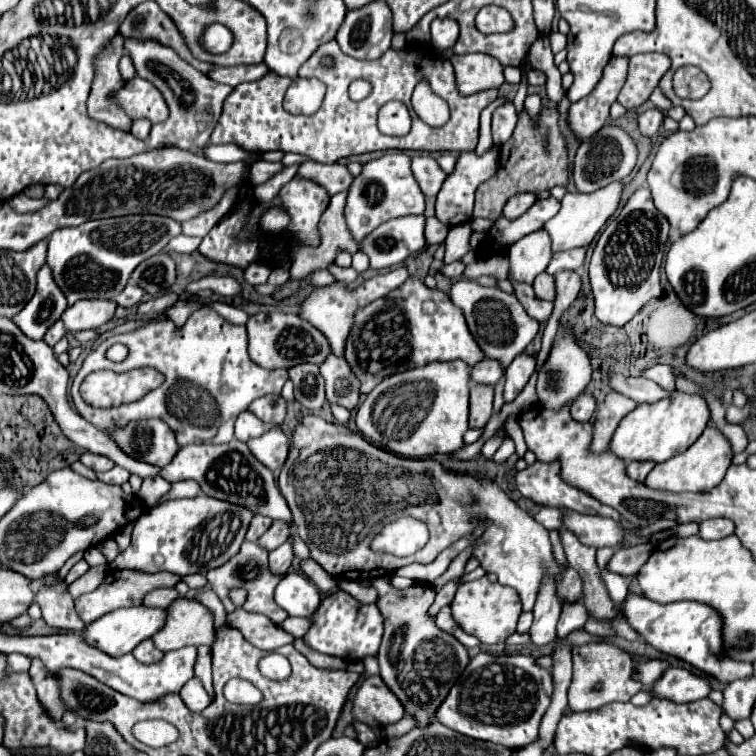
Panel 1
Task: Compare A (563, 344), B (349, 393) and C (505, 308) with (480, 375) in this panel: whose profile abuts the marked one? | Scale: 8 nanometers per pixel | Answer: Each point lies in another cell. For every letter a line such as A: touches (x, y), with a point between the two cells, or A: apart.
A: apart
B: apart
C: touches (497, 360)

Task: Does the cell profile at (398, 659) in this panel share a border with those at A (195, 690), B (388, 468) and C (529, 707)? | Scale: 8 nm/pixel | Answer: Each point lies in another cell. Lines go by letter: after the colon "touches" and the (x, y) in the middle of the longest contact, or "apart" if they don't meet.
A: apart
B: touches (379, 576)
C: touches (450, 688)

